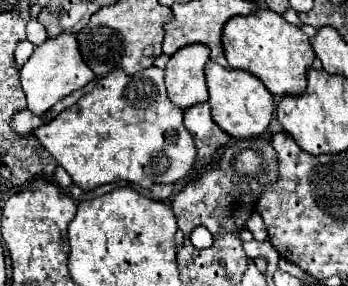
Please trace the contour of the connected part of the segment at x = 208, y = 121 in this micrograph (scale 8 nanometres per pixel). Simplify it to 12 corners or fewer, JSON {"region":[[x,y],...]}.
{"region":[[208,102],[184,110],[192,134],[206,166],[230,136],[212,120]]}

